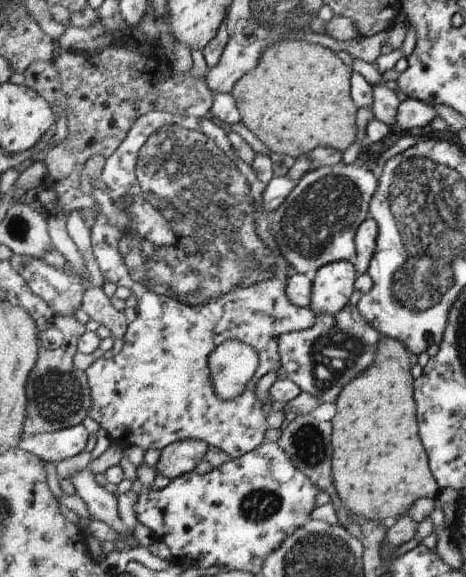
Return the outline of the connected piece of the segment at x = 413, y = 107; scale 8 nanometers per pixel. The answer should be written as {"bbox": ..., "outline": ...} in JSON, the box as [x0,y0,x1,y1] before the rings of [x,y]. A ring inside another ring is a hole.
{"bbox":[396,98,439,130],"outline":[[[407,98],[398,107],[396,125],[400,130],[417,129],[429,125],[435,117],[439,116],[437,110],[427,102],[415,98]]]}

